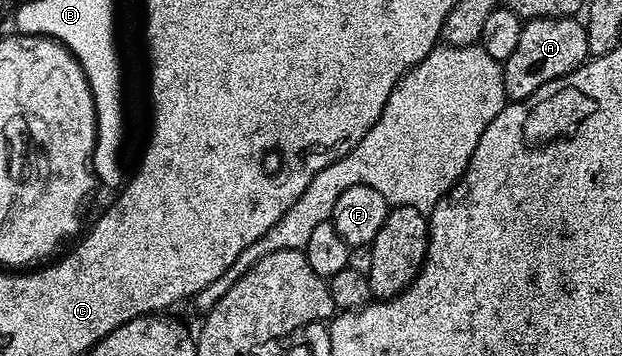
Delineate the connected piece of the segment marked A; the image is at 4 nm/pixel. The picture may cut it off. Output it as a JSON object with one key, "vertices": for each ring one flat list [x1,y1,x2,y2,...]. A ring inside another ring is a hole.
{"vertices":[[578,17,570,18,532,18,523,22,521,37,513,56,503,63,503,79,508,99,520,102,522,98,533,96,541,84,572,74,587,61,587,37,583,22]]}

